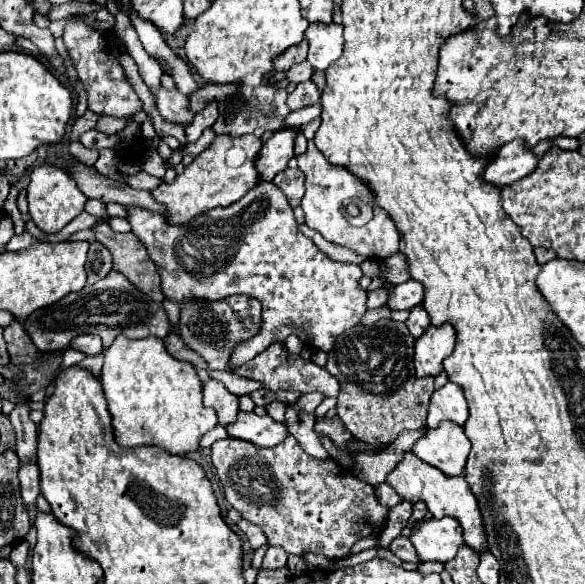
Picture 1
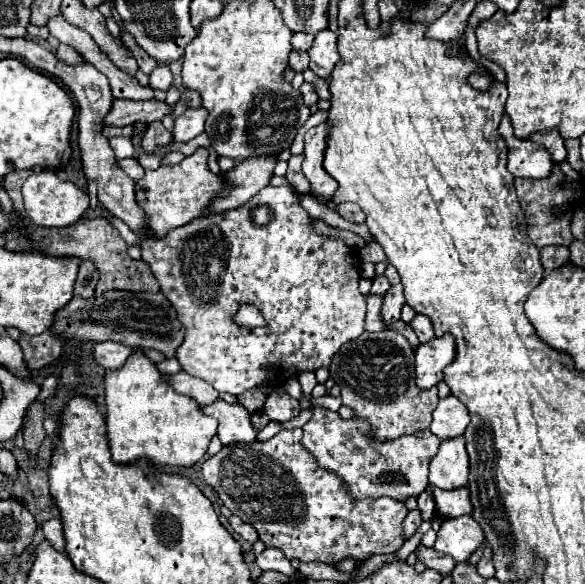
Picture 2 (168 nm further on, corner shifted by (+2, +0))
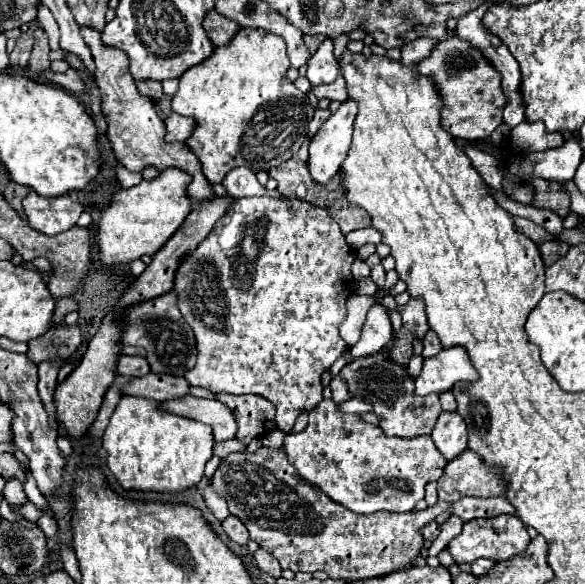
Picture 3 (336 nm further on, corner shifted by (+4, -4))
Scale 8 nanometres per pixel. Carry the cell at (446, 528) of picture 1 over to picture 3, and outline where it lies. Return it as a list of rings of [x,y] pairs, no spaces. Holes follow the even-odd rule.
[[[498,516],[498,518],[484,518],[484,520],[470,520],[464,524],[464,530],[448,544],[448,552],[454,556],[458,564],[462,562],[474,562],[478,558],[488,558],[494,562],[510,560],[516,554],[524,552],[530,544],[530,536],[526,532],[526,526],[516,516]]]

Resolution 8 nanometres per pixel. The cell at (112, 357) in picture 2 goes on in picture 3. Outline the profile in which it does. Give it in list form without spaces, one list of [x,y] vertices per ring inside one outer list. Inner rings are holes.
[[[122,356],[118,360],[118,374],[122,376],[146,376],[150,372],[150,366],[146,358],[140,356]]]

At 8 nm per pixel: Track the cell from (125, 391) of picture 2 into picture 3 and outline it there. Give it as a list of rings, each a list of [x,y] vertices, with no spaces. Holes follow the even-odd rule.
[[[122,396],[102,436],[102,446],[108,452],[108,468],[124,490],[182,492],[202,480],[204,466],[212,458],[214,438],[202,422],[162,414],[154,400]]]

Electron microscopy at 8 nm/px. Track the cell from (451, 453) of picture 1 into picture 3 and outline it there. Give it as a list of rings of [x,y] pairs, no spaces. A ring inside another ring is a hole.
[[[466,450],[454,462],[450,462],[444,470],[444,476],[438,480],[438,500],[458,502],[466,496],[490,498],[506,494],[506,480],[502,478],[502,470],[486,466],[486,462]]]

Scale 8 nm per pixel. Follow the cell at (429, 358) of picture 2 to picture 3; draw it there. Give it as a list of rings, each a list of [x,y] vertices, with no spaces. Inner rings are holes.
[[[446,348],[438,356],[424,360],[424,368],[416,378],[416,394],[442,394],[452,390],[456,382],[476,382],[478,372],[464,348]]]

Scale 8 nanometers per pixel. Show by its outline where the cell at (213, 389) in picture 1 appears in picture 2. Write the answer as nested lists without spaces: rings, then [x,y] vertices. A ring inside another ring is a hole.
[[[178,372],[178,374],[172,374],[170,376],[170,382],[174,386],[176,392],[180,394],[186,394],[190,398],[194,398],[198,404],[212,404],[220,398],[220,392],[208,384],[206,380],[202,378],[196,378],[196,376],[190,376],[188,372]]]

